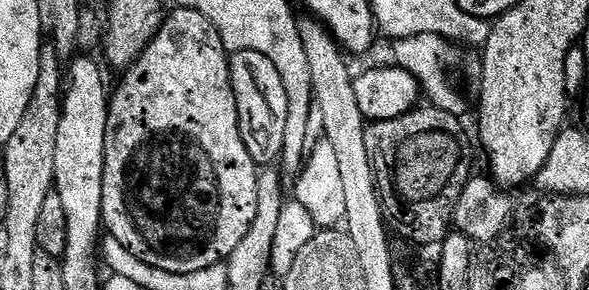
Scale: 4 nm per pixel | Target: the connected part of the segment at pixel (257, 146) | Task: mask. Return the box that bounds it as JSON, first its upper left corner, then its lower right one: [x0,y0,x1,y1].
[230,51,292,167]

